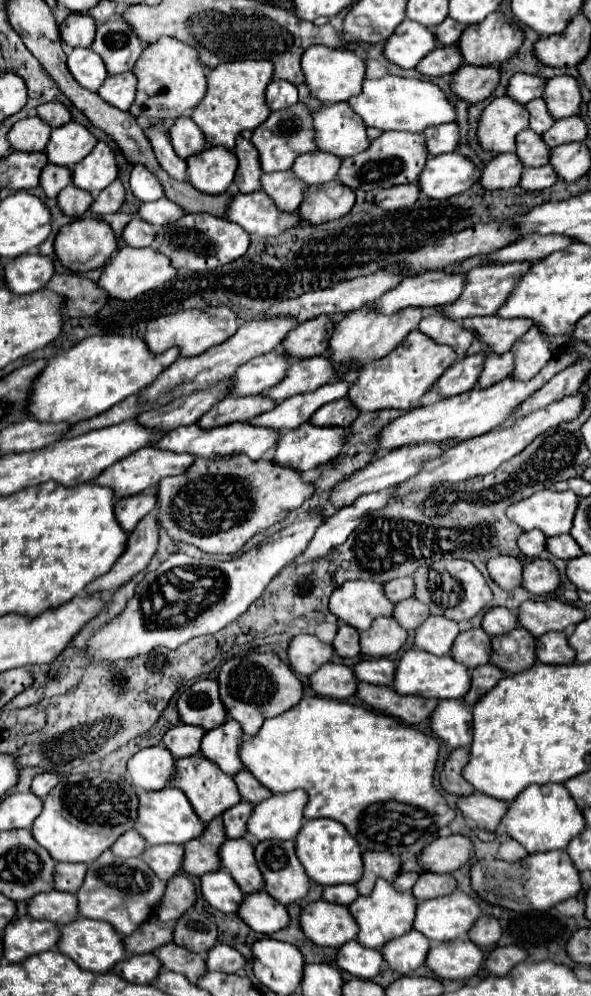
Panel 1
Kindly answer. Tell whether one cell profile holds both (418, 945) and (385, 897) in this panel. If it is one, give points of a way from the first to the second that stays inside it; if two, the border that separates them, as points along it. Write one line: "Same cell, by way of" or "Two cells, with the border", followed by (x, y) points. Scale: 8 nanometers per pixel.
Two cells, with the border (381, 950), (389, 941), (392, 941), (393, 939), (396, 939), (397, 937), (404, 935), (405, 933), (407, 933), (407, 931), (410, 931), (412, 928)

